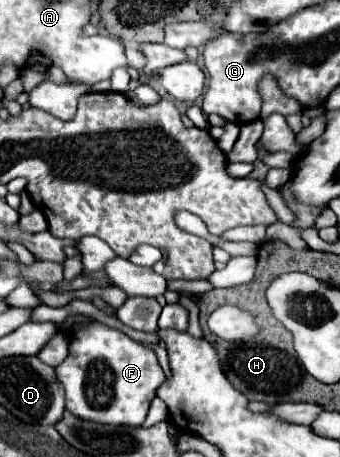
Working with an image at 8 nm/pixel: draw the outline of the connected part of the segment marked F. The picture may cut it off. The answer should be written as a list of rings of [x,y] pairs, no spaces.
[[[92,323],[72,335],[70,355],[56,367],[56,375],[66,391],[66,409],[74,417],[132,427],[144,423],[156,389],[164,381],[164,371],[152,349],[102,323]]]

